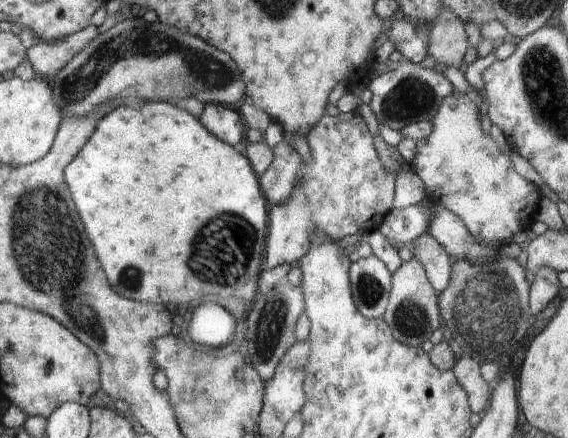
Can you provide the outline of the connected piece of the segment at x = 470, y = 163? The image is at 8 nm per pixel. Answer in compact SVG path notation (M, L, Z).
M473 87L464 93L453 89L439 108L432 122L431 135L417 143L417 151L411 160L414 172L426 185L426 195L435 204L444 205L449 211L458 215L472 235L479 243L500 241L508 243L519 232L529 231L537 221L538 205L541 198L540 189L525 180L515 168L507 152L503 152L497 143L483 135L479 125L479 107L482 97Z

